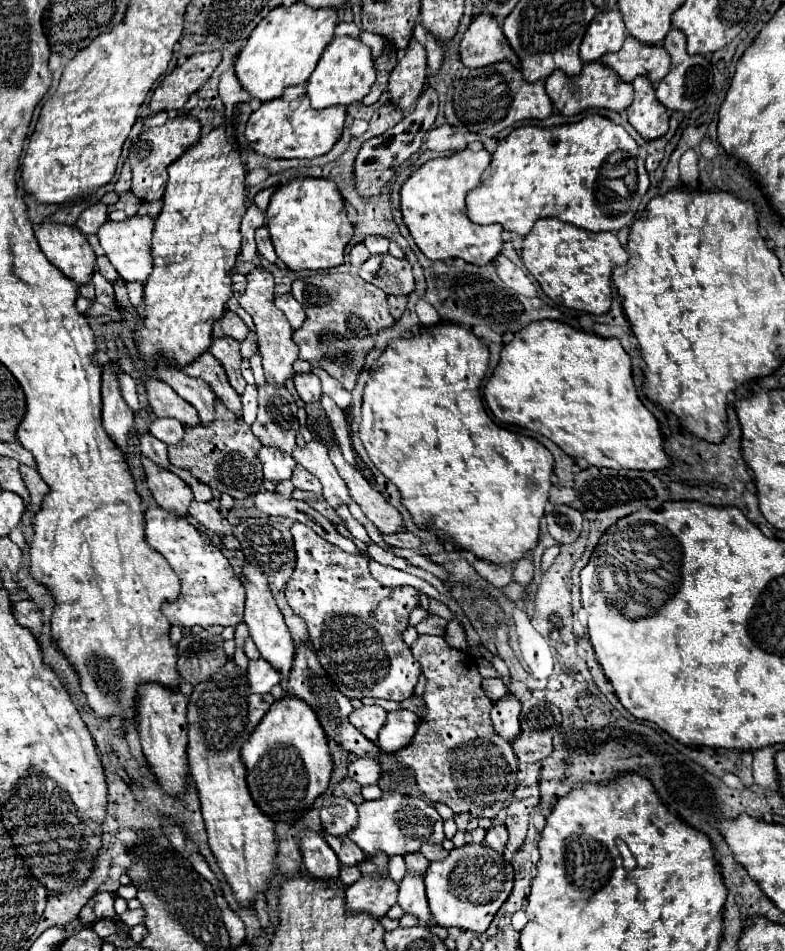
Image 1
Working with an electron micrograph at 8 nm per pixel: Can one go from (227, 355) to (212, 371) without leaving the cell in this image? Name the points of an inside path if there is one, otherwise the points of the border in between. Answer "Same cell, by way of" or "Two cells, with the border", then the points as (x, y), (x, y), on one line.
Two cells, with the border (209, 352), (220, 362), (228, 376), (230, 385), (241, 396)

